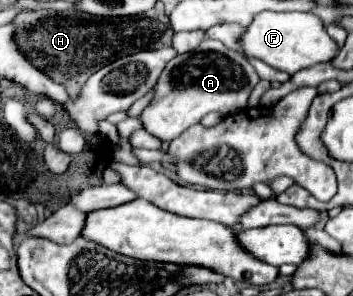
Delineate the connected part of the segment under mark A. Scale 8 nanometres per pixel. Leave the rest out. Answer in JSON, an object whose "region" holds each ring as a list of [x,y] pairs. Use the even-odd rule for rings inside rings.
{"region":[[[205,39],[197,47],[197,51],[177,55],[165,65],[153,89],[155,95],[143,109],[139,119],[147,133],[157,137],[161,143],[171,143],[211,111],[231,115],[245,109],[249,93],[257,85],[257,81],[259,77],[255,69],[243,55],[227,49],[221,41]]]}

